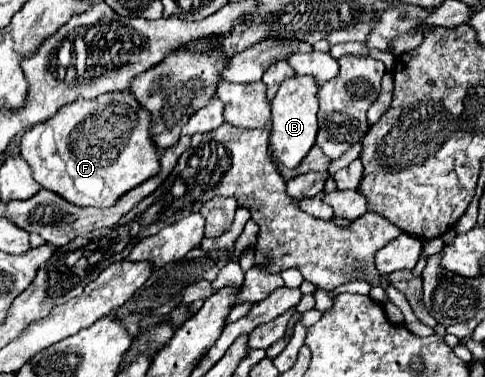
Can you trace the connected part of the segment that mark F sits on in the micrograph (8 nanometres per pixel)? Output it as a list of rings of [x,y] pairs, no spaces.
[[[129,90],[107,92],[95,100],[77,100],[63,106],[51,120],[31,126],[21,138],[21,156],[33,168],[33,178],[45,188],[77,206],[109,208],[127,190],[143,184],[159,172],[159,148],[151,136],[153,114],[143,108]]]

